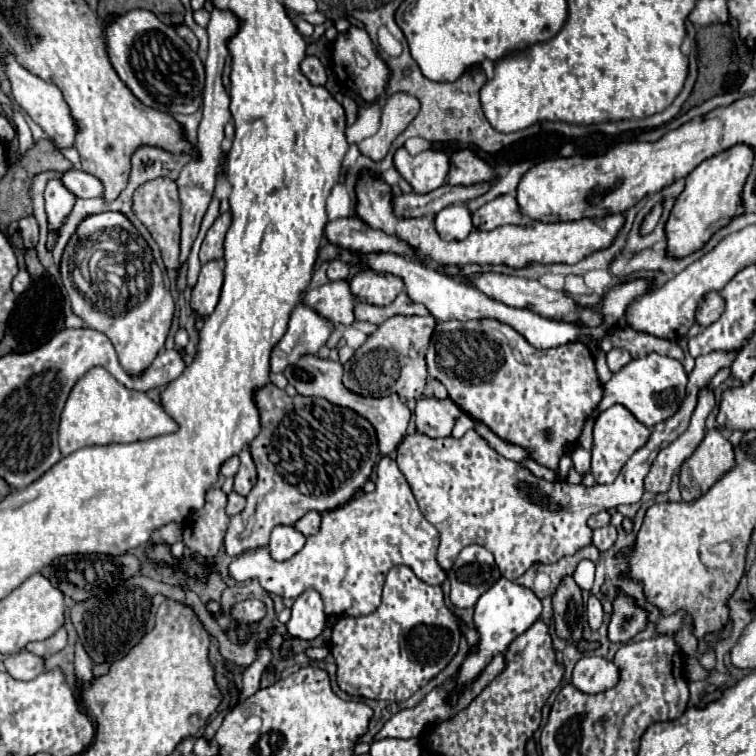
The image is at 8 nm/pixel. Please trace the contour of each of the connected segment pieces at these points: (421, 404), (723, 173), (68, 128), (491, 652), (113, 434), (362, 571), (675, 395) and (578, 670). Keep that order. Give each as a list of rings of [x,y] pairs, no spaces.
[[[420,399],[416,405],[416,431],[436,437],[450,437],[456,419],[462,415],[452,399]]]
[[[734,145],[706,161],[702,161],[688,177],[686,187],[674,203],[666,223],[668,255],[686,257],[698,251],[720,227],[732,221],[740,209],[740,193],[754,163],[754,149],[750,145]]]
[[[10,53],[6,57],[6,75],[8,75],[10,83],[12,83],[12,95],[18,101],[18,105],[30,115],[30,119],[34,123],[38,123],[44,129],[44,133],[54,141],[54,145],[60,147],[60,149],[74,147],[74,137],[78,133],[78,127],[76,127],[76,123],[74,123],[74,119],[70,115],[70,107],[62,99],[60,89],[56,85],[32,75],[30,71],[26,71],[22,65],[16,63],[16,59]]]
[[[502,577],[478,599],[474,609],[476,609],[474,623],[476,623],[476,629],[480,633],[480,647],[478,647],[478,653],[466,655],[464,663],[458,669],[458,679],[464,685],[468,685],[472,679],[476,679],[494,655],[504,653],[508,643],[516,635],[522,635],[528,627],[532,627],[536,623],[536,619],[540,617],[540,611],[542,611],[542,603],[530,589]]]
[[[92,367],[86,375],[82,375],[82,379],[78,379],[66,399],[66,405],[60,415],[58,445],[62,455],[70,455],[90,445],[134,443],[174,433],[176,429],[178,425],[174,423],[174,419],[170,419],[170,415],[146,393],[126,389],[104,367]]]
[[[382,457],[376,467],[376,491],[352,497],[346,505],[322,513],[320,531],[306,539],[302,551],[288,561],[272,559],[268,547],[246,551],[228,565],[228,577],[238,583],[258,579],[268,593],[292,599],[312,587],[322,595],[326,615],[360,617],[376,611],[386,573],[396,565],[410,567],[428,585],[440,585],[446,571],[436,561],[438,543],[436,527],[420,513],[396,461]]]
[[[650,353],[642,359],[630,361],[626,367],[622,367],[618,373],[614,373],[612,379],[604,385],[604,397],[602,397],[600,405],[596,407],[596,411],[588,417],[588,421],[584,425],[584,431],[582,431],[582,437],[580,437],[580,445],[584,449],[592,451],[594,421],[596,421],[600,411],[612,407],[614,403],[624,405],[646,427],[654,427],[656,423],[660,423],[664,419],[670,419],[686,399],[686,383],[688,383],[688,375],[686,375],[682,363],[676,361],[676,359],[670,359],[670,357],[664,357],[664,355],[658,355],[658,353]]]
[[[582,657],[572,671],[570,681],[578,691],[594,695],[600,691],[606,691],[618,683],[618,669],[612,661],[606,661],[602,657]]]

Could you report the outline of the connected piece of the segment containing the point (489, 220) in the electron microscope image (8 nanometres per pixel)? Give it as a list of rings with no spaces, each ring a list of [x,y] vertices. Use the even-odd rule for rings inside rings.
[[[500,195],[472,213],[472,223],[478,231],[492,231],[500,225],[522,225],[524,215],[520,213],[518,201],[512,195]]]

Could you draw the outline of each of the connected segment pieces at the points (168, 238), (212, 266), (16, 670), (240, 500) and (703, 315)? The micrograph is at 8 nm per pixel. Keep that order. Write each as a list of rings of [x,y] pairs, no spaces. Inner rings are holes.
[[[152,179],[150,183],[142,183],[142,187],[138,187],[132,195],[132,213],[158,243],[166,269],[176,271],[180,267],[180,201],[176,183],[172,179]]]
[[[222,259],[202,265],[198,281],[196,281],[194,289],[192,289],[190,307],[202,319],[206,319],[214,311],[214,307],[218,303],[220,289],[222,289],[222,267],[224,267]]]
[[[18,651],[14,655],[8,655],[4,659],[4,665],[14,679],[24,679],[24,681],[34,679],[38,673],[44,671],[44,659],[28,651]]]
[[[230,493],[228,495],[228,505],[226,505],[226,513],[228,515],[236,515],[236,513],[240,513],[242,509],[244,509],[244,505],[246,505],[246,499],[242,497],[242,495],[238,495],[238,493]]]
[[[718,291],[708,293],[696,311],[696,323],[700,323],[702,327],[708,327],[710,323],[718,321],[718,317],[722,315],[722,307],[724,307],[724,303],[722,303],[722,297],[718,295]]]

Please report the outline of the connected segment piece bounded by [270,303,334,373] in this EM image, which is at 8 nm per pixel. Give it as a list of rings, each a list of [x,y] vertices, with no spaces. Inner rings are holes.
[[[298,303],[290,315],[288,331],[280,339],[280,343],[272,349],[270,365],[272,373],[284,371],[290,363],[298,361],[302,355],[316,355],[322,345],[326,345],[332,335],[334,325],[324,319],[312,307]]]

